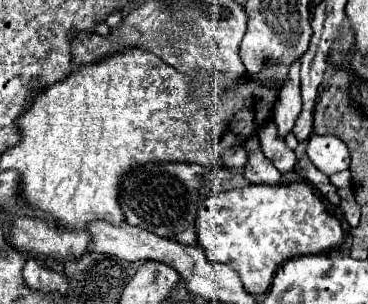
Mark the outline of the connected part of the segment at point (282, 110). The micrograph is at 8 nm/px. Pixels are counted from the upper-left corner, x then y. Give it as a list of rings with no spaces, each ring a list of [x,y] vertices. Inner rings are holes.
[[[296,61],[288,71],[288,77],[284,81],[284,87],[278,93],[278,101],[276,101],[276,107],[274,107],[274,111],[276,111],[274,123],[278,125],[282,137],[292,131],[294,121],[298,119],[298,115],[302,111],[298,73],[300,73],[300,63]]]

